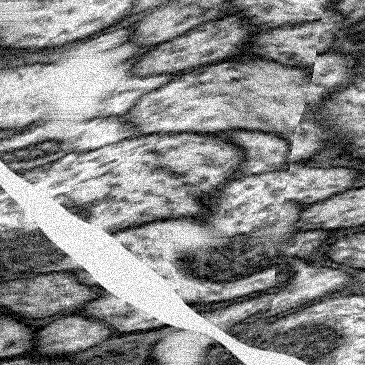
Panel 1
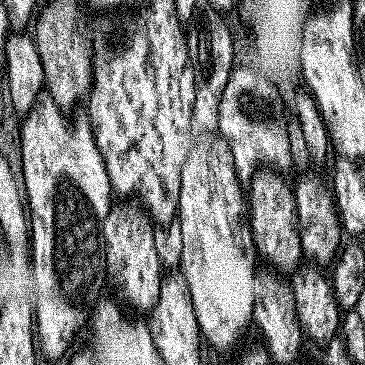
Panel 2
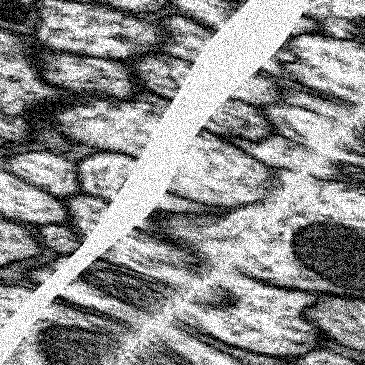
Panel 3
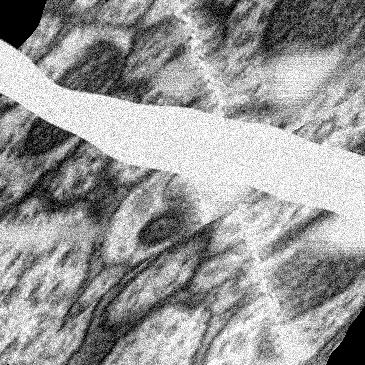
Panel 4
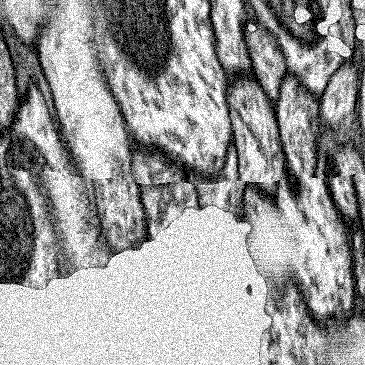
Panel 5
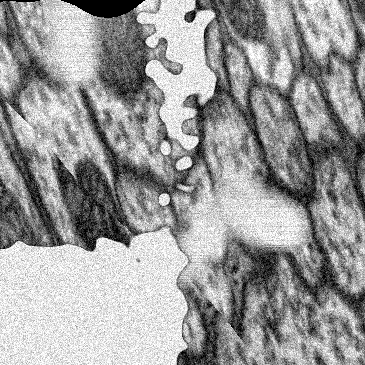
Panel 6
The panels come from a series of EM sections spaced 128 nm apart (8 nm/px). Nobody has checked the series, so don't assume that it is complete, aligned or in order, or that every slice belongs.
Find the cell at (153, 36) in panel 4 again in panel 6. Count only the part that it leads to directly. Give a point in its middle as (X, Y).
(274, 125)

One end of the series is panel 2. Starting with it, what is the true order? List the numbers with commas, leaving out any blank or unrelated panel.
2, 1, 3, 6, 5, 4

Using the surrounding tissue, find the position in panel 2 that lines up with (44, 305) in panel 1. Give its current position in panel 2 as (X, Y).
(54, 27)

